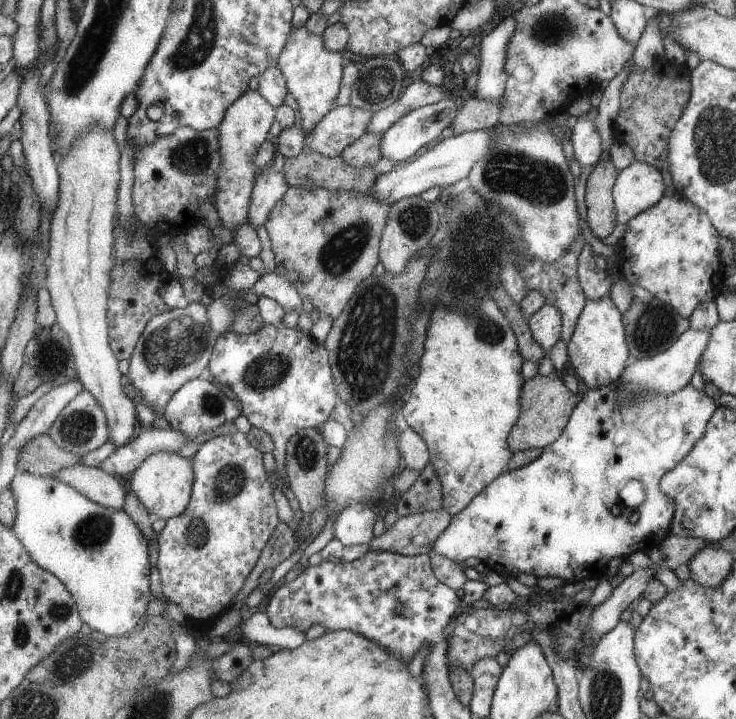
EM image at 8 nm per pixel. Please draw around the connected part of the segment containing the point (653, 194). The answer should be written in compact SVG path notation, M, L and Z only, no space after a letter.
M635 161L618 175L614 187L618 222L626 224L633 216L656 204L664 196L661 171L651 164Z

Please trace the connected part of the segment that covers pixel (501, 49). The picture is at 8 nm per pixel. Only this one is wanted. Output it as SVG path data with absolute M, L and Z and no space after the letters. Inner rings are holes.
M507 16L481 41L481 63L475 75L478 99L500 99L505 94L505 84L509 78L505 69L505 58L510 37L517 30L515 16Z

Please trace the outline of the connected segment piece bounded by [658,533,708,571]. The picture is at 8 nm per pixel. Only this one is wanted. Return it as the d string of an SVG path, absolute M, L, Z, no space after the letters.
M670 533L658 548L661 548L664 566L668 566L669 569L674 571L678 566L686 565L689 558L706 544L708 542L702 538L681 537Z

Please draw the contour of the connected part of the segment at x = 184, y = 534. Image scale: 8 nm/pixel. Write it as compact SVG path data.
M238 430L216 436L204 442L190 460L195 479L189 506L181 515L166 520L164 529L157 534L157 568L166 600L182 608L193 629L198 626L193 618L206 620L216 616L240 592L280 520L276 514L276 502L272 498L272 484L268 482L264 470L262 452L246 440L246 434Z

